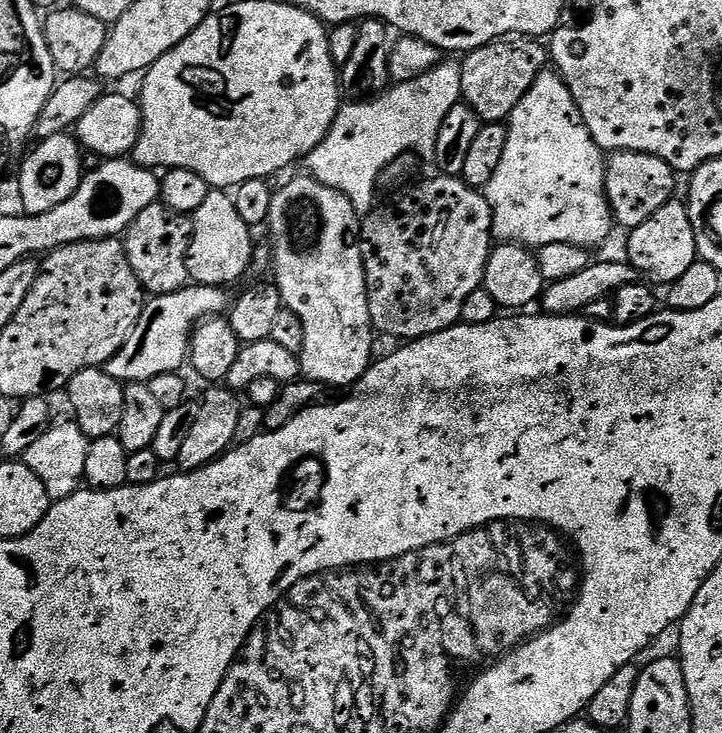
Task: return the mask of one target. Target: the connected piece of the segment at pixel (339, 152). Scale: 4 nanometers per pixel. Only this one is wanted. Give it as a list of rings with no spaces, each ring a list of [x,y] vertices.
[[[441,62],[429,72],[415,76],[401,84],[393,83],[387,92],[372,100],[341,103],[340,112],[334,118],[331,130],[310,150],[302,164],[307,175],[322,186],[330,186],[346,198],[361,218],[377,207],[376,184],[381,183],[383,171],[404,153],[417,157],[435,157],[438,130],[446,122],[446,114],[461,103],[462,78],[460,65]]]

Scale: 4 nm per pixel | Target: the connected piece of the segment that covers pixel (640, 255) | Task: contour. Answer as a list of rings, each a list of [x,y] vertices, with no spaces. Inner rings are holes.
[[[673,198],[661,206],[655,214],[650,214],[642,226],[631,229],[628,236],[627,263],[635,266],[637,273],[653,285],[667,286],[682,278],[685,270],[698,258],[694,226],[690,222],[687,203],[683,199]]]

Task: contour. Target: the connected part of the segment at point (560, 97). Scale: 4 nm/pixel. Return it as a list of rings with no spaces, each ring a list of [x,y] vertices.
[[[552,70],[541,72],[526,98],[514,106],[506,124],[506,150],[502,150],[502,162],[498,162],[498,170],[494,170],[494,178],[490,178],[486,189],[492,211],[493,237],[529,250],[539,250],[554,242],[595,250],[614,229],[612,208],[608,204],[608,195],[604,193],[606,156],[585,126],[564,79]]]

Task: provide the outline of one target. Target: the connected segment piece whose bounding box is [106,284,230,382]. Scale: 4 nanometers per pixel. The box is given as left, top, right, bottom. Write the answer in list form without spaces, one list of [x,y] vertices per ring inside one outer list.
[[[192,284],[165,296],[152,296],[145,303],[138,326],[130,330],[130,338],[126,338],[122,350],[108,361],[106,371],[121,382],[147,382],[158,378],[158,374],[180,372],[188,358],[192,331],[201,320],[219,317],[229,307],[230,296],[226,293],[224,288]]]

